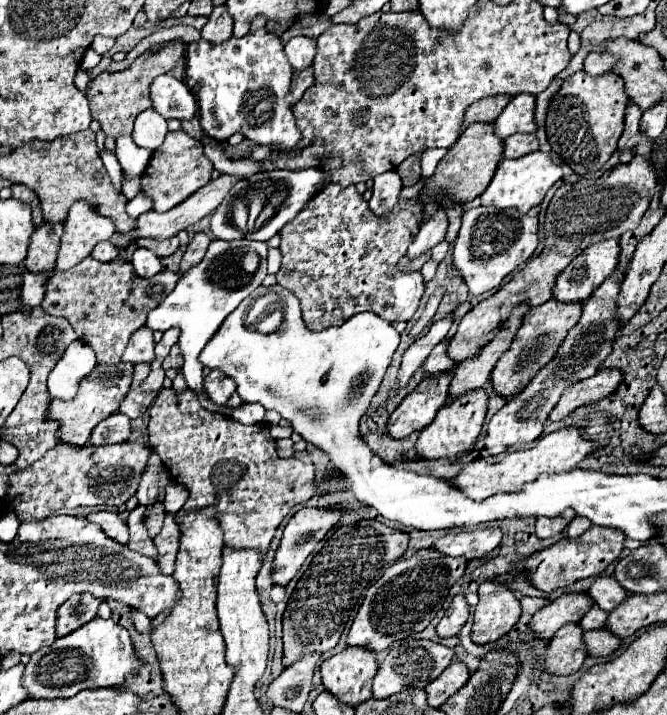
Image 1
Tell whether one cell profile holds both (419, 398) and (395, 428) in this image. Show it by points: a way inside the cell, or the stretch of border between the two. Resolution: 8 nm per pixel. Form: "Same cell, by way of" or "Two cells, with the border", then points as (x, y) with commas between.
Same cell, by way of (410, 416)

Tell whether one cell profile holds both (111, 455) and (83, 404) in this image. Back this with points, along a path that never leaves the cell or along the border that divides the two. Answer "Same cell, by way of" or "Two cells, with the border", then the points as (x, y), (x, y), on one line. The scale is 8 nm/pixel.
Two cells, with the border (60, 443), (72, 444), (78, 447), (86, 446), (88, 443), (90, 443)

